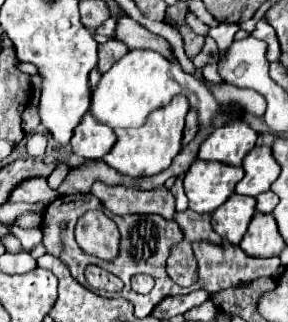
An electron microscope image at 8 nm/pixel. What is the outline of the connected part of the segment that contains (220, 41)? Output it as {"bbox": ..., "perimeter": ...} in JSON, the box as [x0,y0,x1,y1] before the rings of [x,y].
{"bbox":[208,23,239,61],"perimeter":[[[219,23],[217,27],[211,27],[208,35],[215,39],[217,47],[219,47],[219,61],[223,61],[223,55],[229,47],[229,43],[233,41],[233,35],[239,31],[239,25],[227,25],[227,23]]]}

